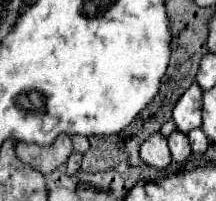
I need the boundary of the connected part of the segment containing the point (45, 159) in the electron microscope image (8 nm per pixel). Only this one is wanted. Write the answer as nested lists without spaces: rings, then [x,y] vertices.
[[[60,133],[56,141],[48,147],[40,147],[36,143],[24,143],[24,141],[16,145],[16,155],[24,163],[40,169],[40,173],[44,175],[62,167],[68,161],[70,153],[72,153],[72,139],[66,133]]]

